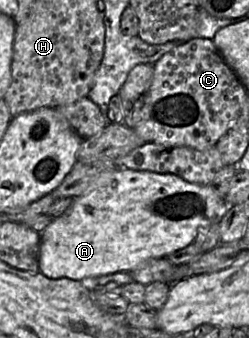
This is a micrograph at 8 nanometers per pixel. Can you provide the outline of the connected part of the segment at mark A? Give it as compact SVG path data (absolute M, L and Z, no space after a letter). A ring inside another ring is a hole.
M115 168L102 172L82 195L73 198L74 201L71 207L62 215L54 218L40 233L39 272L51 279L69 278L81 281L84 278L98 277L116 272L130 272L146 260L164 258L179 249L187 247L194 242L201 228L208 226L215 221L220 221L228 208L225 197L219 196L211 188L210 184L199 185L189 183L179 176L171 173L155 173L128 168Z

